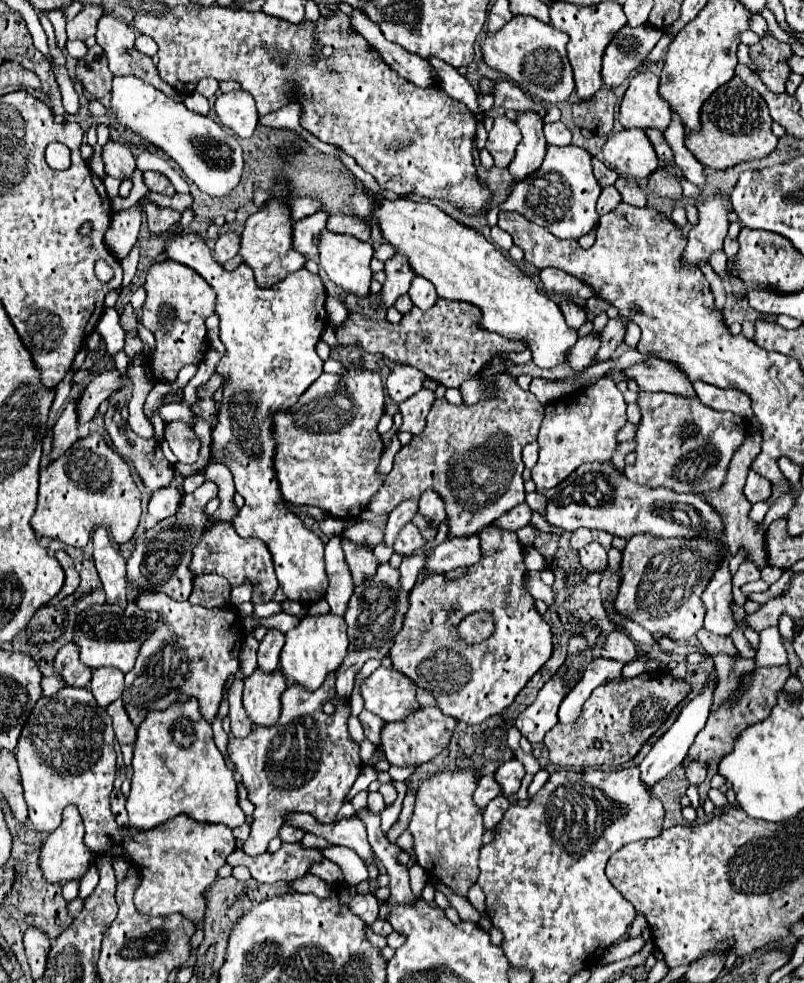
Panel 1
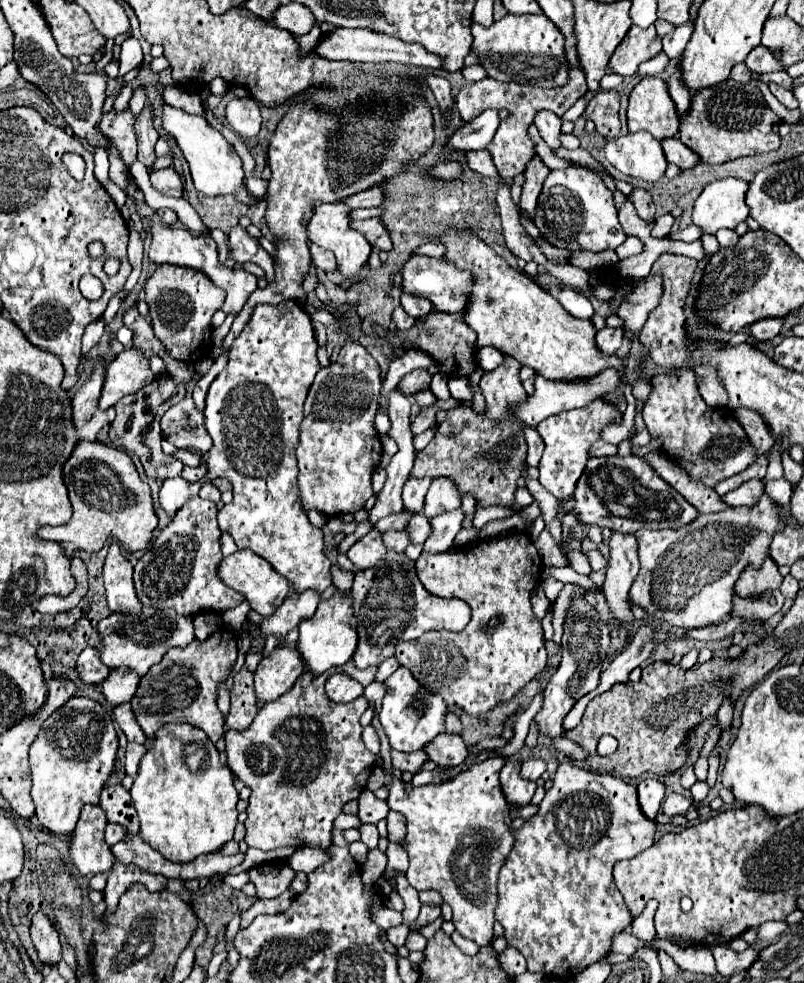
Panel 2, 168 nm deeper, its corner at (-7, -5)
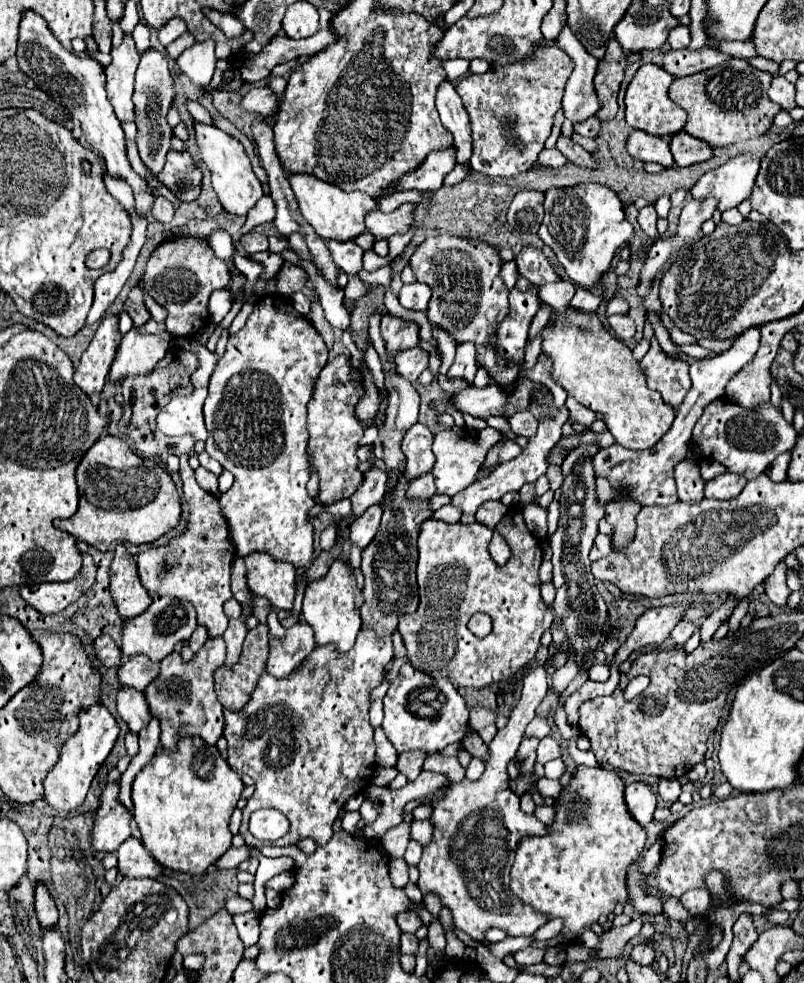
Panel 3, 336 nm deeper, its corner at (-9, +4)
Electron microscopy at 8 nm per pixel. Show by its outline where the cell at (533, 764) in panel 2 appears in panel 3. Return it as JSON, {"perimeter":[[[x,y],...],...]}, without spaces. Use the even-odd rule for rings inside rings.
{"perimeter":[[[543,737],[543,739],[539,741],[539,747],[537,747],[537,763],[545,765],[547,761],[557,759],[557,757],[561,757],[559,741],[553,739],[553,737]]]}

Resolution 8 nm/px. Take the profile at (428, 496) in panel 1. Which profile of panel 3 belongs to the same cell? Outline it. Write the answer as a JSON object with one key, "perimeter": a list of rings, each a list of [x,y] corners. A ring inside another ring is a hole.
{"perimeter":[[[485,427],[477,437],[469,439],[469,437],[457,437],[451,429],[449,431],[439,431],[435,435],[433,441],[433,451],[437,457],[437,463],[433,467],[433,477],[437,483],[437,493],[445,493],[449,497],[453,497],[455,493],[463,491],[463,487],[469,487],[475,481],[475,475],[479,473],[479,467],[483,465],[487,451],[491,449],[491,445],[495,445],[499,441],[499,431]]]}

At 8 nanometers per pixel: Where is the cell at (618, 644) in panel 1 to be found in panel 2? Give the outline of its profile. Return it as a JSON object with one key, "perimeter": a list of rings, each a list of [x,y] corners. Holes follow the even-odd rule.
{"perimeter":[[[613,532],[609,540],[609,548],[611,548],[611,554],[609,554],[611,560],[603,580],[603,596],[609,604],[613,618],[619,624],[631,628],[635,622],[635,616],[629,604],[629,590],[639,572],[637,540],[633,534],[625,536],[621,532]]]}

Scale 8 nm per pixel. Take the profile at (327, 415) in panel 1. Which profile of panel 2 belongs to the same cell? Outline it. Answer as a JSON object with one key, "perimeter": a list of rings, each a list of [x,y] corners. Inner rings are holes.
{"perimeter":[[[347,340],[343,350],[337,356],[337,362],[329,366],[329,372],[339,378],[319,378],[313,382],[313,388],[309,390],[309,396],[305,400],[305,416],[299,428],[299,446],[297,446],[297,488],[301,506],[305,512],[317,510],[329,518],[341,516],[345,512],[355,514],[361,510],[367,502],[367,498],[373,496],[371,476],[381,464],[383,448],[379,442],[379,434],[375,430],[375,414],[379,406],[379,394],[381,394],[381,368],[373,360],[373,356],[359,346],[357,342]]]}

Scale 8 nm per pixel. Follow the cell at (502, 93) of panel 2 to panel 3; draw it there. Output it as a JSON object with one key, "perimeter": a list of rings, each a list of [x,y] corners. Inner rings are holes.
{"perimeter":[[[543,45],[531,57],[511,65],[493,65],[483,75],[467,73],[455,89],[471,117],[475,139],[471,169],[491,177],[515,177],[535,167],[543,143],[551,135],[555,113],[561,109],[563,89],[571,71],[573,61],[563,49]]]}

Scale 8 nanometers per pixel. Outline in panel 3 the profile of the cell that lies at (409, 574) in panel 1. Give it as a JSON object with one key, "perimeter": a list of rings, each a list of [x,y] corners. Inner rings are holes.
{"perimeter":[[[535,389],[535,393],[531,393],[531,403],[529,403],[527,411],[533,413],[533,417],[537,419],[539,427],[537,427],[535,437],[531,437],[527,441],[523,453],[519,457],[511,459],[511,461],[501,463],[487,479],[483,479],[479,483],[471,483],[471,487],[467,487],[461,493],[457,493],[451,499],[451,505],[463,509],[463,513],[475,513],[481,503],[485,503],[489,499],[501,499],[509,491],[519,491],[525,483],[535,483],[537,477],[541,477],[547,471],[547,467],[549,467],[547,465],[547,457],[549,457],[551,449],[557,445],[557,441],[561,439],[561,427],[569,419],[569,411],[567,411],[565,405],[563,407],[555,407],[551,391],[541,391],[541,389]]]}

